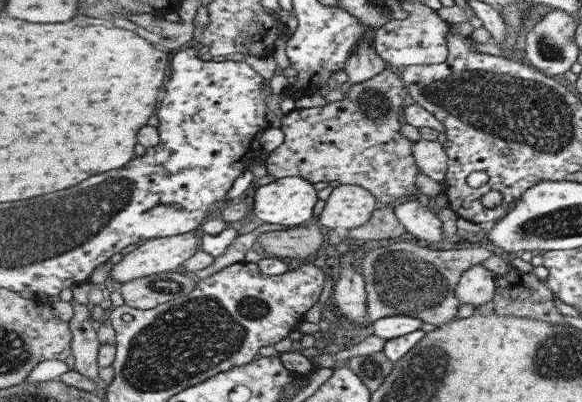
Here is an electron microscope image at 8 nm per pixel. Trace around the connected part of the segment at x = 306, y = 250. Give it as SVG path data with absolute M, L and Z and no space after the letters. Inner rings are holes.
M304 223L288 230L275 230L261 233L259 245L274 257L306 259L312 253L323 250L322 229L318 225Z

